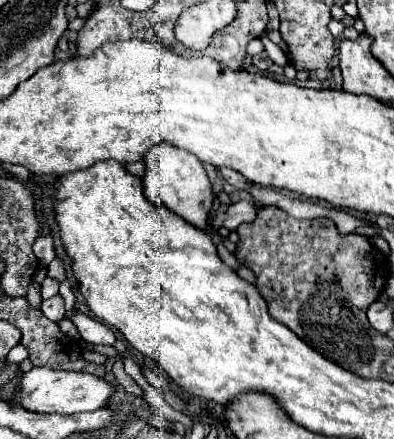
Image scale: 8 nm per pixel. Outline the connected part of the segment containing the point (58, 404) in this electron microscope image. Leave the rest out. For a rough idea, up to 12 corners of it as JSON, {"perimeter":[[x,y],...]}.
{"perimeter":[[32,367],[20,405],[36,413],[96,411],[114,395],[102,377]]}

